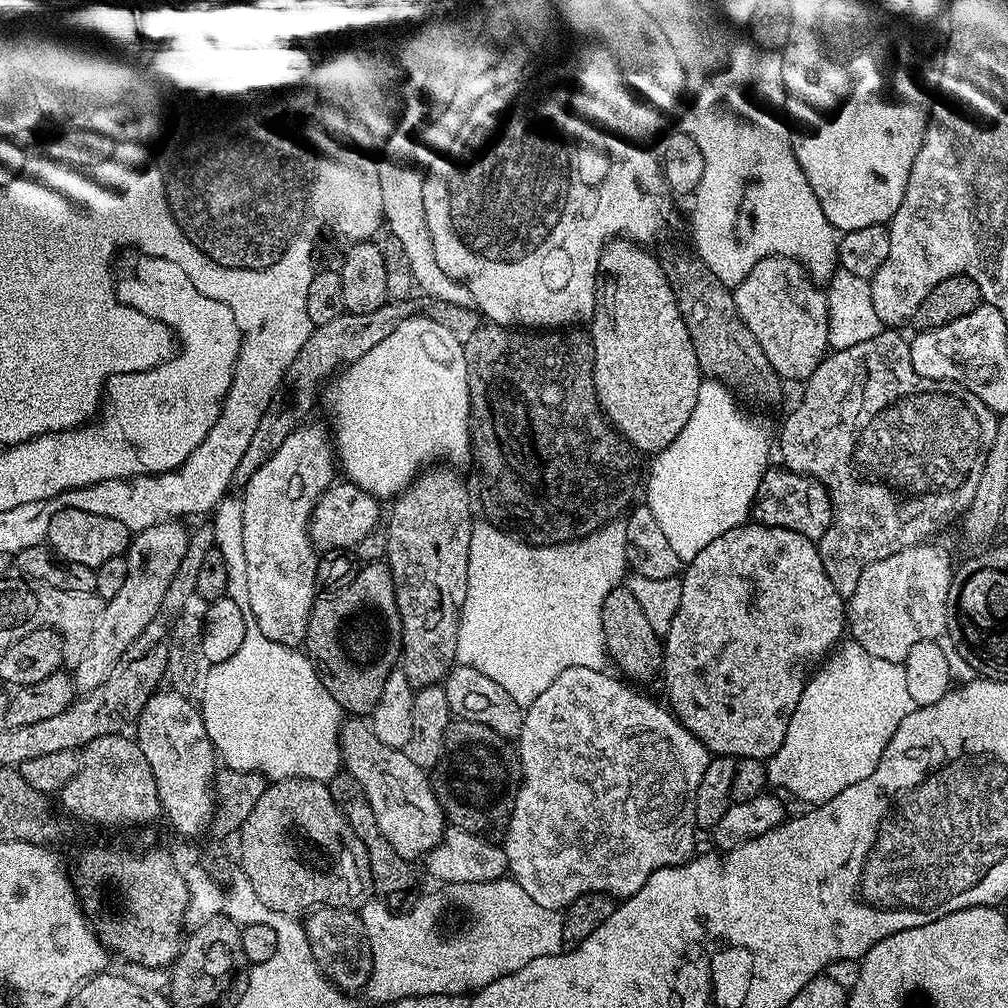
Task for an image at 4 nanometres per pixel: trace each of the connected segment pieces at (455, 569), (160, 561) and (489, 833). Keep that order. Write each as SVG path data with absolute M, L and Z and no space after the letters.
M452 466L421 471L412 485L391 501L392 513L386 516L386 563L392 571L402 618L402 671L416 690L440 684L456 664L460 607L466 598L470 530L474 523L468 488L456 472Z
M164 520L160 524L150 526L146 530L135 533L131 537L128 551L128 573L122 590L114 594L104 605L102 614L94 626L94 634L90 637L90 646L86 646L86 654L82 654L82 662L71 669L72 683L77 693L85 694L97 689L111 667L126 653L127 648L141 634L147 624L155 619L161 611L160 603L170 587L170 582L181 565L182 556L186 553L189 529L176 520Z
M453 719L446 730L444 756L431 769L432 789L452 828L492 838L507 828L520 789L520 758L517 749L490 726Z

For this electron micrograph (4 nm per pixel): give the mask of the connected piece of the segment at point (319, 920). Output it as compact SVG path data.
M317 908L307 913L303 921L312 953L320 963L325 977L345 993L363 989L372 973L372 956L368 953L368 941L364 935L364 923L351 908Z

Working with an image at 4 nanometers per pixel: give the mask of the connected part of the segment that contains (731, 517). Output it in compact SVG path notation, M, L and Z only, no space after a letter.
M701 379L690 422L670 446L651 457L652 465L646 468L646 506L682 562L693 560L714 538L749 519L758 486L770 467L767 430L744 416L732 398L733 390L719 379Z

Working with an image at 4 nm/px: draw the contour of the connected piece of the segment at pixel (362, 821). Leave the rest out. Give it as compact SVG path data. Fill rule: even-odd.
M341 770L333 780L327 781L327 786L330 798L334 798L346 822L350 822L354 834L362 838L362 846L366 846L366 854L370 858L373 893L393 910L411 909L418 899L416 872L408 865L411 863L399 856L394 846L390 846L390 842L386 842L386 838L378 830L378 818L374 818L374 810L370 810L370 802L366 798L366 790L362 790L362 782L358 782L358 778L354 778L347 770Z

